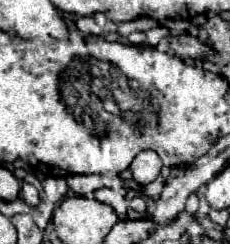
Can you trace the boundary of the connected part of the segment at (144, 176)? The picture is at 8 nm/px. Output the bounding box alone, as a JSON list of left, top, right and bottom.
[129,150,161,186]

